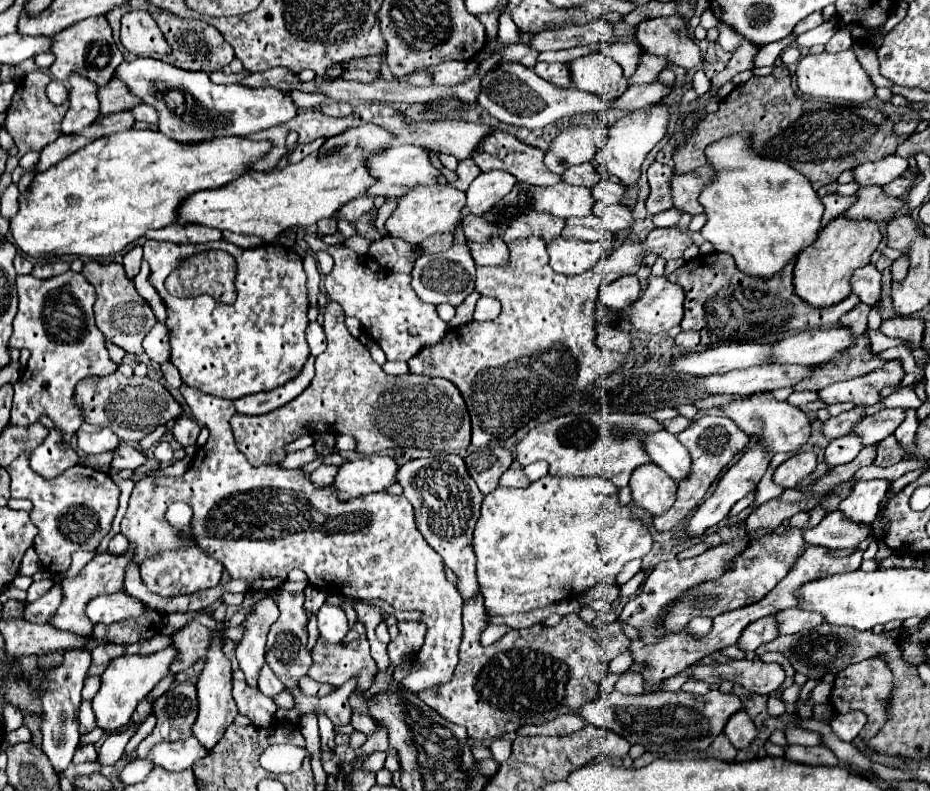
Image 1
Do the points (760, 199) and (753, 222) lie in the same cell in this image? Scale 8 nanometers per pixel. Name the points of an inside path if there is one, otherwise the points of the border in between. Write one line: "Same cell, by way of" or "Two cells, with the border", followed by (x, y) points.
Same cell, by way of (751, 211)

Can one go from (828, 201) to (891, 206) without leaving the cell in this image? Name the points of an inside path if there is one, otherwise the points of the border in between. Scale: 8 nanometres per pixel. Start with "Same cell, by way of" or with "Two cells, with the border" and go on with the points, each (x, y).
Two cells, with the border (844, 214), (851, 206), (853, 206), (853, 204), (855, 204), (855, 202), (857, 202), (857, 193)

